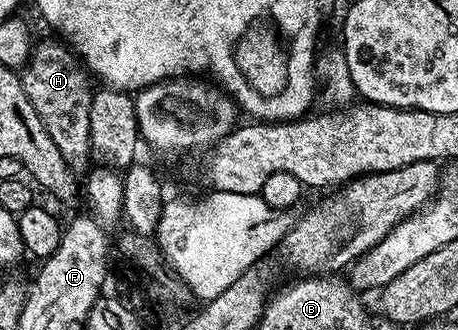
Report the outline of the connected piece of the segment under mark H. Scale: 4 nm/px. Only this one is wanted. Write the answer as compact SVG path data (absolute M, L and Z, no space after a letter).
M37 41L31 47L30 57L19 80L24 85L26 96L30 96L46 132L50 132L54 144L58 144L58 152L62 152L66 164L77 172L84 172L89 169L88 160L93 157L90 132L93 79L75 53L63 41L55 41Z

